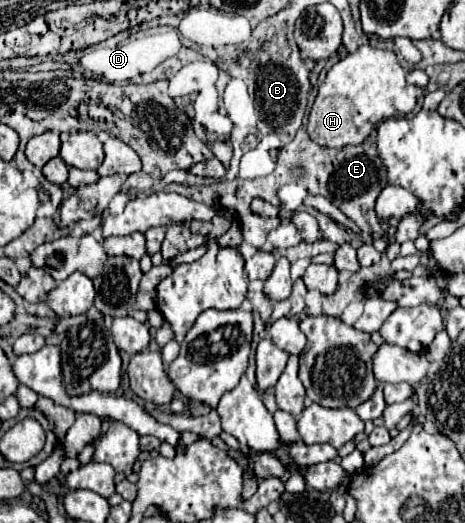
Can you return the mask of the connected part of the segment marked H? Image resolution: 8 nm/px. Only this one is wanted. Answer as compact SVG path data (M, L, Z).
M363 45L355 53L349 53L331 67L325 83L319 87L315 105L309 113L309 137L317 145L343 149L345 145L363 143L377 123L411 113L417 105L417 87L409 85L405 75L393 51Z

